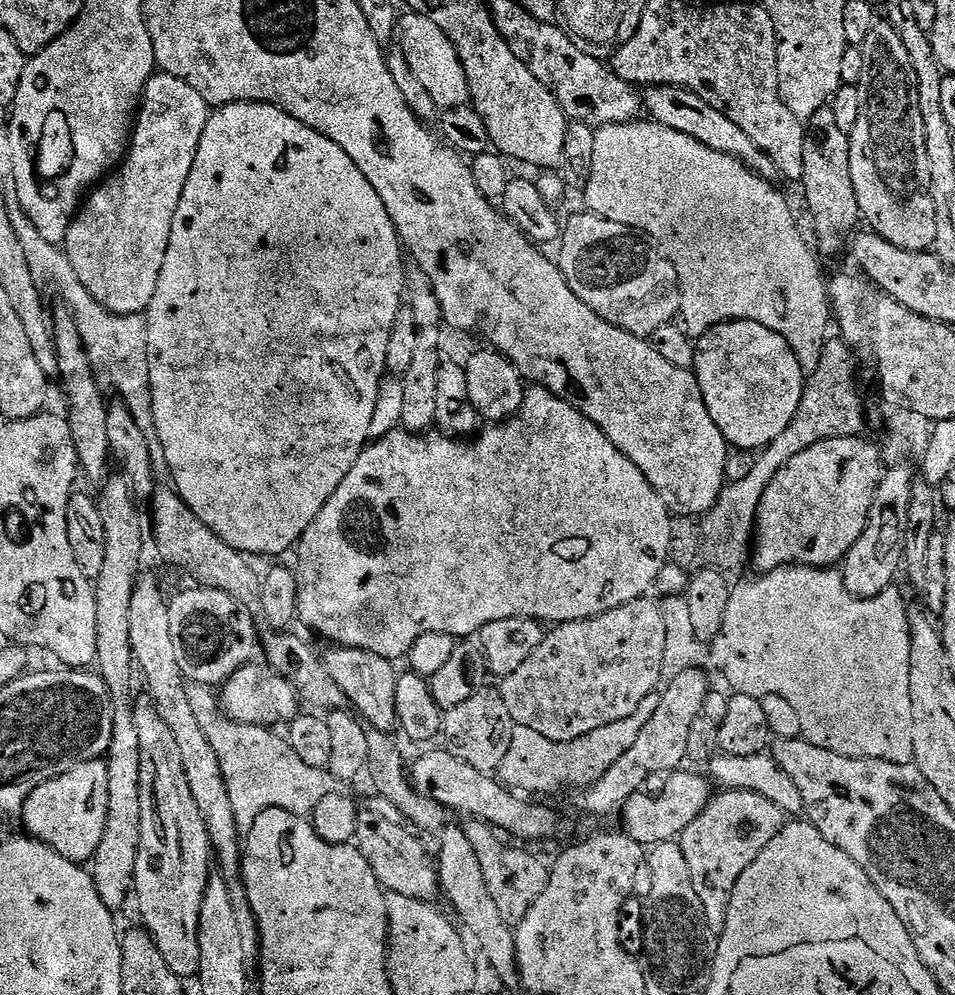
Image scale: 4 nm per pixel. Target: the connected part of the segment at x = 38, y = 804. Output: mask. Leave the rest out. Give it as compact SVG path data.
M87 760L73 764L69 772L38 786L28 795L26 805L27 835L50 845L55 852L73 862L88 862L95 856L108 813L105 761Z

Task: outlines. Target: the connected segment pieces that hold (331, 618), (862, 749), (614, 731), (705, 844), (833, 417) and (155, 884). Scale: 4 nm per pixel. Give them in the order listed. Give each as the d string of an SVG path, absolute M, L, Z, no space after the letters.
M532 386L525 391L524 400L511 419L493 423L483 431L484 438L481 443L468 449L464 449L460 444L448 444L447 440L438 440L435 437L417 441L394 432L387 432L381 440L372 440L365 447L346 474L346 478L342 478L338 490L334 490L334 494L350 494L354 502L368 502L372 506L370 520L374 520L374 526L382 526L382 536L390 534L388 540L380 542L380 568L376 568L376 574L372 576L360 576L356 588L354 576L342 578L340 584L346 584L348 578L348 588L328 588L328 584L320 584L320 558L318 562L304 562L302 592L294 592L297 598L296 614L300 624L302 622L306 627L313 628L318 635L333 640L333 645L366 650L370 654L399 662L407 657L408 651L412 649L414 642L418 642L418 638L422 638L422 634L450 634L457 638L472 638L490 622L499 622L502 618L532 618L541 622L552 620L553 625L589 620L592 616L600 616L618 606L633 604L632 596L636 596L636 593L642 595L649 580L654 580L665 552L664 547L667 545L668 525L664 508L656 497L652 496L652 492L648 491L648 485L641 480L640 473L629 464L630 458L620 455L614 442L606 438L599 426L586 419L573 404L567 404L550 390Z
M789 566L775 568L767 575L767 579L757 581L755 585L745 585L736 592L736 596L729 594L729 605L726 606L721 632L714 641L716 656L720 659L720 668L728 679L728 684L741 696L781 696L784 700L792 700L796 707L796 716L800 719L803 739L811 744L817 744L831 752L843 756L853 756L863 760L885 760L895 764L913 763L912 738L906 731L906 724L900 721L900 715L906 712L906 685L908 683L908 662L911 658L910 617L904 607L906 600L901 595L897 600L879 600L878 597L860 599L849 592L840 596L844 588L844 578L839 571L827 568L805 568L803 566Z
M659 691L646 694L646 699L638 705L634 714L630 714L630 718L622 718L622 722L610 722L610 726L602 726L591 734L565 744L550 742L529 728L513 727L510 750L506 750L506 758L502 758L498 779L505 788L520 794L556 792L559 788L576 788L579 784L591 786L604 777L606 770L610 770L610 766L614 766L614 762L618 762L618 758L622 758L622 754L626 754L634 742L638 742L642 726L654 718L659 701Z
M724 790L713 795L706 810L686 826L678 843L690 870L690 882L698 898L702 898L704 932L720 932L722 924L728 922L734 888L740 887L741 880L747 876L748 866L766 852L785 823L784 811L762 794Z
M827 339L820 351L818 366L809 373L804 385L802 402L794 422L770 443L768 455L762 461L762 470L773 473L784 468L790 458L819 441L834 437L856 436L864 426L862 402L856 386L858 362L853 350L842 340Z
M145 702L131 709L133 714L133 724L138 730L138 746L140 747L140 809L142 818L140 819L140 845L136 851L136 879L134 881L134 900L140 903L140 912L144 915L143 927L148 929L152 935L152 940L158 946L162 958L166 958L166 966L174 975L181 978L187 976L195 977L200 970L200 947L198 946L198 926L200 925L200 911L202 910L202 898L208 885L210 869L208 869L208 856L210 857L210 841L208 839L208 828L204 824L204 813L198 810L198 802L190 794L190 782L186 778L186 770L182 766L182 754L178 751L178 742L174 742L174 734L170 726L160 718L160 709L151 703Z

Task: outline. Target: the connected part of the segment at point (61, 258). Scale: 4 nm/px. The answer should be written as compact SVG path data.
M32 232L32 264L30 270L38 278L44 276L48 280L56 283L56 288L60 291L62 299L68 303L67 310L72 319L78 326L78 332L81 334L82 342L85 346L85 353L88 355L89 362L95 368L97 377L109 380L113 384L115 391L119 392L152 392L150 386L150 374L148 373L148 321L143 315L119 316L117 312L108 312L105 310L103 303L99 299L91 296L78 282L78 274L74 274L74 266L70 266L70 258L64 253L63 247L58 244L46 242L42 234Z

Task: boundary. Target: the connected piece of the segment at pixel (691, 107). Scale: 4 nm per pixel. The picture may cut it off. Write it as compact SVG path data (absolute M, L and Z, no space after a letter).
M653 85L643 93L642 102L653 123L660 124L664 128L678 130L679 133L684 133L696 141L702 141L712 150L718 150L720 153L726 153L727 156L735 157L736 160L747 165L752 172L756 172L769 182L775 181L779 177L773 160L753 142L753 139L744 130L734 125L730 117L718 111L715 105L698 97L696 92L672 85Z

